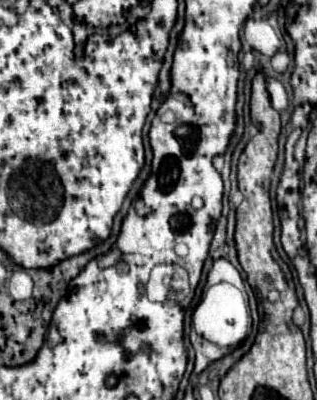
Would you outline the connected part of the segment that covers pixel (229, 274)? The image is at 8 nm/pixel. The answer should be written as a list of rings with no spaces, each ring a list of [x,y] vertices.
[[[216,259],[216,261],[214,261],[214,265],[212,265],[210,273],[208,273],[208,281],[206,281],[206,283],[214,285],[214,283],[222,283],[222,281],[232,283],[232,285],[238,287],[240,291],[244,289],[244,283],[242,283],[242,277],[240,277],[238,269],[236,269],[228,259]]]

